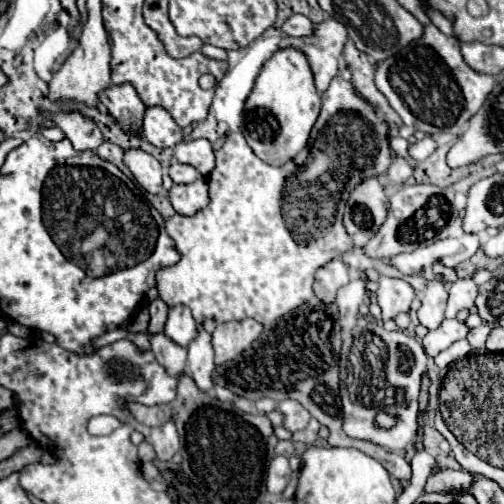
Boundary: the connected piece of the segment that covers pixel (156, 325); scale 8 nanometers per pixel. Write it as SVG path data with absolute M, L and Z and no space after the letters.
M156 297L150 303L150 333L162 331L164 323L166 323L166 317L168 317L168 305L160 297Z

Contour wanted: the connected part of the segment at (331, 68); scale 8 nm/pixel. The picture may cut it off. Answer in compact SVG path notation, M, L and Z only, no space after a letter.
M328 19L328 21L322 21L320 25L316 25L312 35L282 37L278 49L294 47L294 49L302 51L314 73L316 89L322 93L328 89L330 81L338 73L338 61L342 57L344 41L346 41L344 25L336 23L334 19Z

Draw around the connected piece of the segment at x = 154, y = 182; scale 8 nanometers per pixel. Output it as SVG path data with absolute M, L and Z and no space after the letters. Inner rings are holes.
M130 147L124 151L124 165L148 193L164 193L162 165L150 153L142 151L140 147Z

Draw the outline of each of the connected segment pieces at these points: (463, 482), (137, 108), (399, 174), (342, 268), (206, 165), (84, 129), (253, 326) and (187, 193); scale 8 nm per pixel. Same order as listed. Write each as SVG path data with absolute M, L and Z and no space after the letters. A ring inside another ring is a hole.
M438 471L426 483L426 491L464 491L470 487L474 477L466 471Z
M130 83L110 85L98 93L98 99L110 111L110 115L122 123L126 133L136 133L140 129L140 119L144 115L144 103L136 95L136 89Z
M394 153L394 155L392 155L392 165L390 165L390 169L388 169L390 181L400 185L400 183L404 183L410 175L412 175L412 167L410 167L410 163L406 161L406 157Z
M332 259L324 267L320 267L320 271L316 273L314 291L324 303L330 303L338 287L342 287L348 281L350 281L350 273L348 273L346 263L342 259Z
M182 139L174 147L174 155L180 163L188 163L196 167L204 177L208 177L214 167L214 151L208 139L190 139L190 141Z
M44 109L42 115L50 121L54 121L62 129L62 133L70 139L72 147L78 149L78 151L84 151L84 149L96 151L96 147L104 141L100 129L96 127L96 123L90 117L82 115L80 111L50 113L50 111Z
M242 319L242 321L228 321L216 325L212 333L212 345L214 345L214 363L223 365L228 361L234 361L236 355L241 355L244 349L252 345L260 337L262 325L254 319Z
M200 177L194 183L188 185L172 185L168 191L170 203L176 209L176 213L182 215L194 215L200 211L200 207L208 205L208 185L206 179Z

